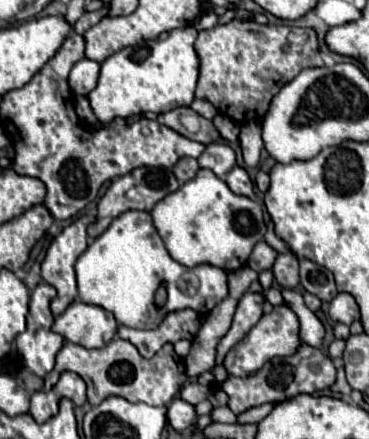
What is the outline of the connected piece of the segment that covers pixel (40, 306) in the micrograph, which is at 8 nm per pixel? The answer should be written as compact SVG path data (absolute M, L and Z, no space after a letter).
M44 281L36 285L36 289L30 295L30 307L28 307L28 317L26 317L26 321L28 321L26 331L16 337L16 347L18 353L22 356L25 367L34 375L38 375L38 377L44 377L44 375L48 375L52 371L54 357L56 357L56 353L64 345L64 337L50 329L52 323L54 323L54 315L50 311L50 301L52 301L54 295L56 295L56 289L52 285L48 285Z

